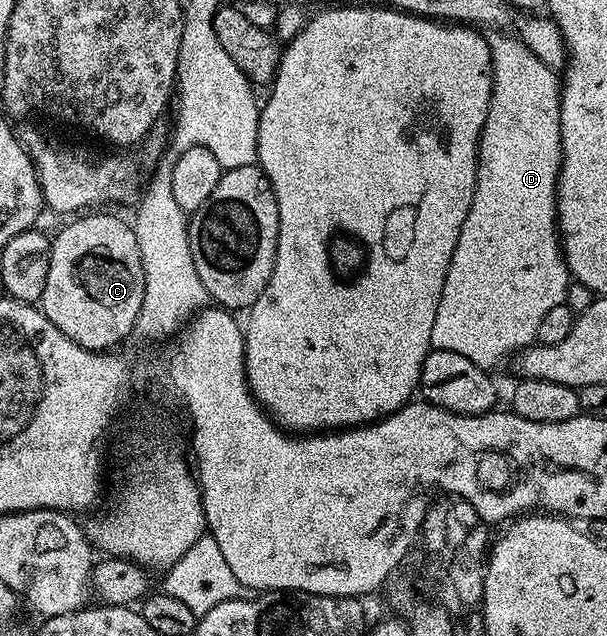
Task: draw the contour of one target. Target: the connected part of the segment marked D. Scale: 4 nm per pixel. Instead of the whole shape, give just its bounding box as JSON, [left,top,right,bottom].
[430,33,572,369]

